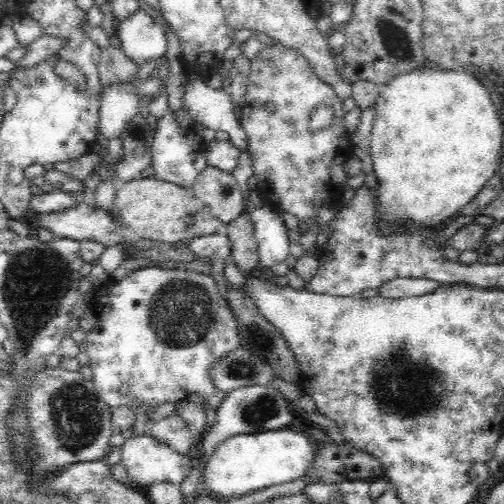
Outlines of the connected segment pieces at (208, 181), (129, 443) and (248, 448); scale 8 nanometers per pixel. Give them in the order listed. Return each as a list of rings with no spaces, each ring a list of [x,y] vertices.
[[[206,166],[196,177],[191,191],[220,223],[231,223],[245,213],[242,188],[232,172]]]
[[[148,433],[134,434],[125,440],[121,446],[120,462],[126,467],[128,476],[140,489],[160,482],[172,482],[179,485],[190,474],[196,463],[187,455],[174,452],[167,444],[160,443]]]
[[[288,428],[234,436],[218,444],[214,454],[204,464],[201,486],[210,490],[216,499],[225,501],[277,484],[286,484],[305,476],[315,461],[316,449],[316,444],[304,434]]]

